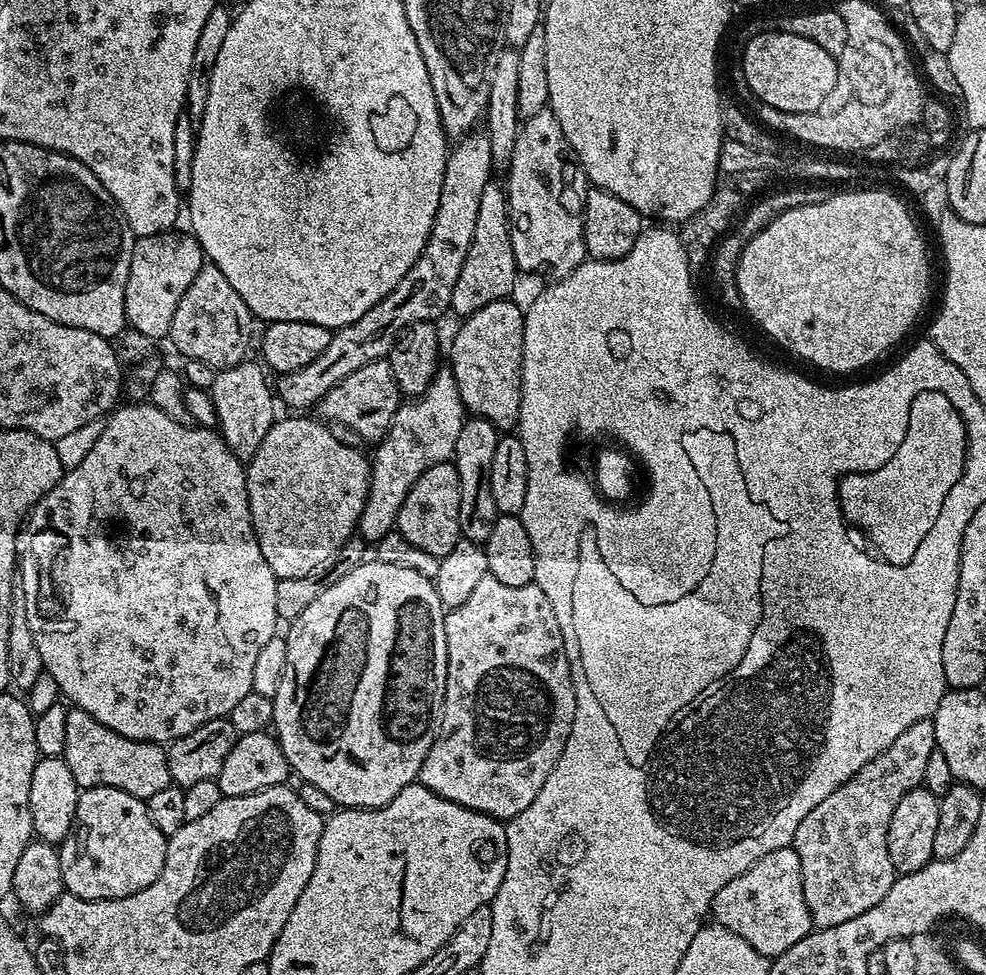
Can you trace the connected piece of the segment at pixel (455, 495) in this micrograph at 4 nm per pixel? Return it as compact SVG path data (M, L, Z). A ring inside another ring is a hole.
M455 463L435 464L410 486L410 494L406 494L406 502L402 502L402 510L398 510L395 531L406 538L418 550L426 550L426 554L444 557L454 549L462 538L460 535L460 503L462 502L462 486L458 482L458 470Z

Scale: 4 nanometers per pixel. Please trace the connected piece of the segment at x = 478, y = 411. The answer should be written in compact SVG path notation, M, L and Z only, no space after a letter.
M509 298L506 300L499 300L498 302L490 302L490 306L482 306L482 310L478 310L474 314L463 317L460 329L456 332L456 337L452 340L452 361L450 367L452 369L452 376L458 382L458 394L462 398L465 409L472 416L483 416L498 430L512 430L517 427L520 419L520 371L522 370L522 358L524 357L524 313L523 307L519 308L515 304L515 299Z

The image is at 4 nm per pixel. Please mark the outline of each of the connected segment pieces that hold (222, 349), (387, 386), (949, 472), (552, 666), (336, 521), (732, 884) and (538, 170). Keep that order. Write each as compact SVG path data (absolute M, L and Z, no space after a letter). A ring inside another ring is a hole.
M205 262L182 294L168 336L184 360L206 362L206 366L223 370L241 364L249 355L244 339L250 336L253 319L252 311L242 302L238 290L226 282L226 274L222 274L216 264Z
M383 359L362 366L362 370L354 370L354 374L346 374L346 378L338 382L338 386L331 388L320 399L318 411L325 421L333 425L345 424L354 435L361 436L364 440L378 442L386 434L401 403L402 393L396 384L392 367L389 366L387 359Z
M924 387L909 401L908 416L912 414L912 472L908 480L904 480L904 492L886 500L882 506L878 504L848 504L858 502L860 496L844 496L848 516L858 518L858 522L866 528L865 537L878 548L877 553L884 562L890 565L908 565L922 544L922 539L932 532L937 524L938 515L941 514L942 504L953 490L955 482L961 477L965 462L965 424L961 420L959 407L950 402L946 394L941 391L928 390Z
M484 575L462 606L445 611L444 625L446 626L446 694L440 711L440 723L436 726L436 737L420 767L418 783L426 786L426 790L450 802L458 802L458 806L466 806L470 810L492 816L501 822L513 820L515 816L522 814L522 810L526 810L526 806L530 806L530 802L534 802L538 790L542 790L550 770L554 770L554 762L562 758L566 738L570 738L570 726L574 726L576 695L572 681L572 667L568 661L558 618L554 618L550 598L542 594L536 583L526 586L505 586L503 582L498 582L498 578Z
M288 414L285 420L284 417L277 419L270 434L262 438L262 446L258 446L258 450L246 464L248 501L254 534L258 538L262 558L266 558L277 580L302 578L302 574L310 574L324 567L342 546L342 542L349 540L357 531L362 506L366 504L369 457L366 458L358 449L343 444L331 432L333 429L327 423L316 420L311 420L308 414Z
M791 846L774 850L766 858L758 858L750 870L730 878L712 899L711 919L726 930L746 938L758 954L775 958L781 956L794 942L802 942L814 925L802 890L802 862Z
M551 107L521 123L506 171L508 225L517 269L521 273L552 276L548 278L569 276L586 259L584 203L590 185Z

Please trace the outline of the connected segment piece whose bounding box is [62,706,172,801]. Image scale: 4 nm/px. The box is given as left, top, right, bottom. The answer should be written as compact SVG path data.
M75 706L69 707L66 714L66 750L62 758L81 789L110 786L146 801L172 783L168 754L161 745L126 738Z

